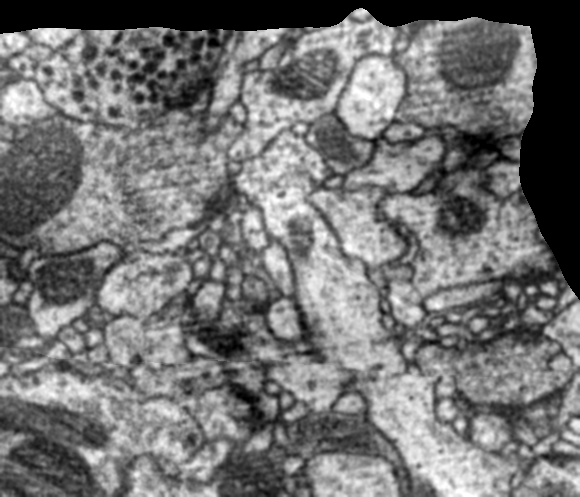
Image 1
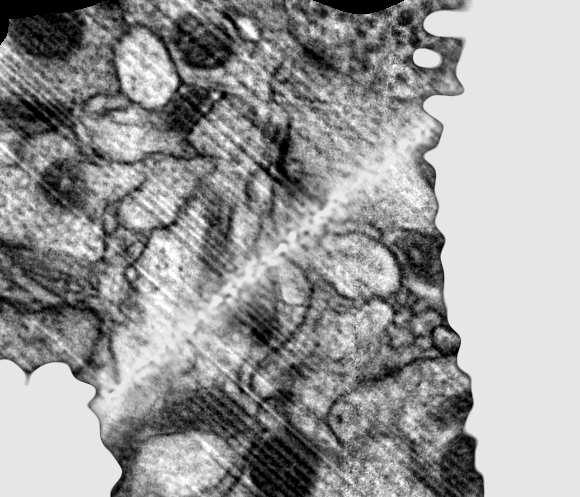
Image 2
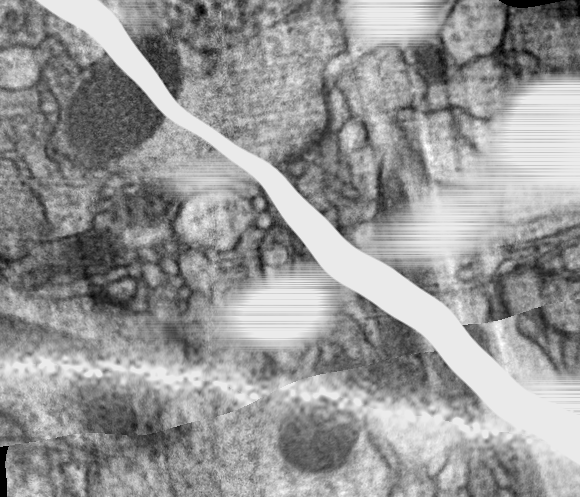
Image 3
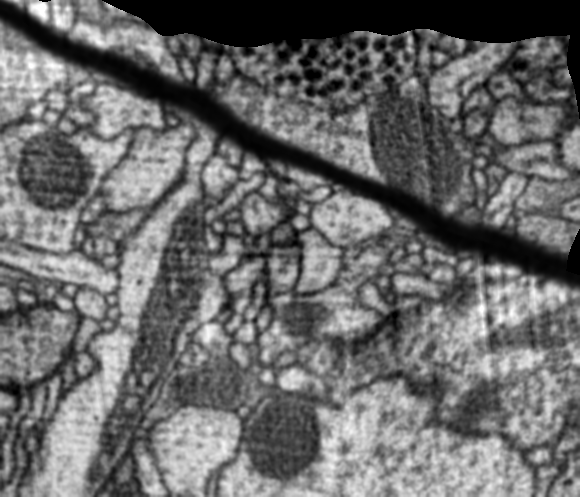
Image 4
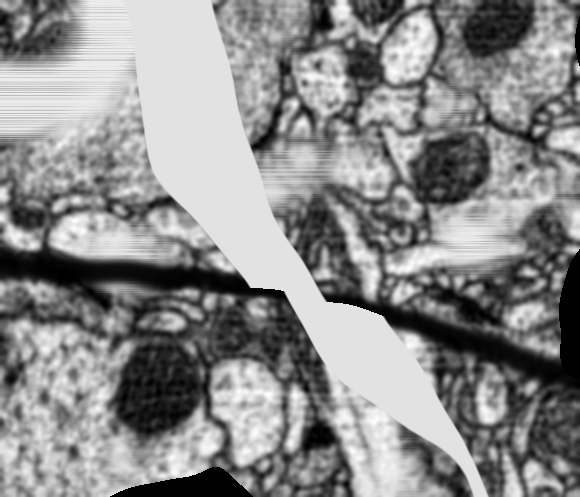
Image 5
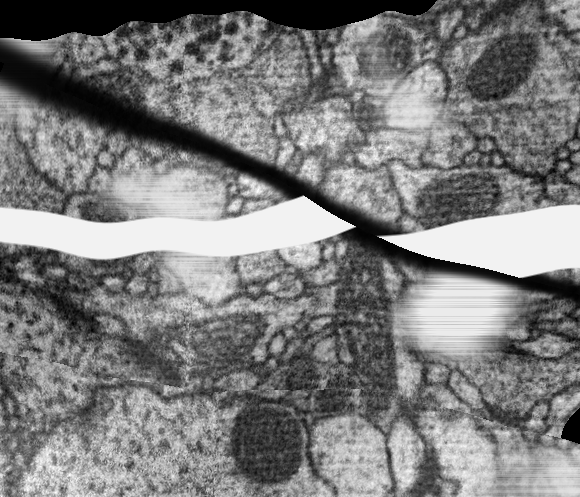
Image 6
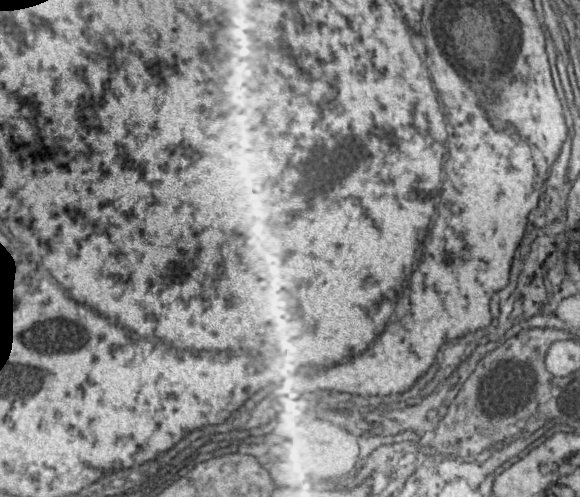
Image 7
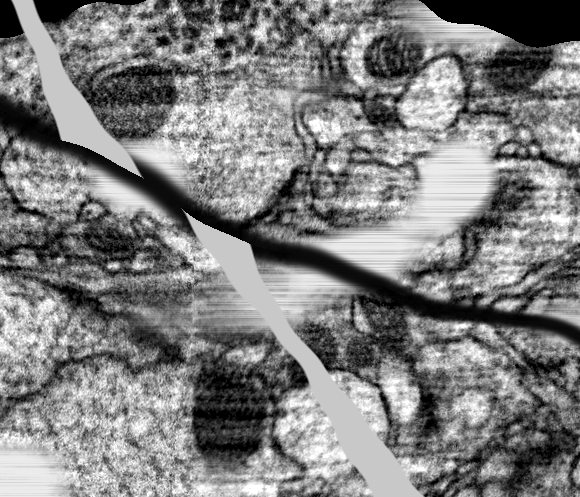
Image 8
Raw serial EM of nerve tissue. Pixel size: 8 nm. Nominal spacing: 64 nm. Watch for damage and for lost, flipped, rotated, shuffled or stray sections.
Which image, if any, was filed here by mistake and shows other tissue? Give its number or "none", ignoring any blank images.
7

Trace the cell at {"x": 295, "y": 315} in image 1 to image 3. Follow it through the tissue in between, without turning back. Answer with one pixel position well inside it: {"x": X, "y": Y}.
{"x": 362, "y": 235}

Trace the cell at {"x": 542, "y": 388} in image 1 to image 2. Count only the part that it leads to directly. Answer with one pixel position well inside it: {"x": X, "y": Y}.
{"x": 61, "y": 342}

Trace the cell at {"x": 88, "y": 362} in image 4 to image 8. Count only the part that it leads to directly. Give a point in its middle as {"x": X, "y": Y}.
{"x": 448, "y": 330}

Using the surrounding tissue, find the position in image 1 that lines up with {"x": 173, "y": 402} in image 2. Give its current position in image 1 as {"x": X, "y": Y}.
{"x": 356, "y": 422}

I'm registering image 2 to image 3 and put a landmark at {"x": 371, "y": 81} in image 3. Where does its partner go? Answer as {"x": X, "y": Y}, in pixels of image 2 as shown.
{"x": 244, "y": 130}

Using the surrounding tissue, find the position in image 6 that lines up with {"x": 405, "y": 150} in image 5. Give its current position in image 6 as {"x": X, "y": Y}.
{"x": 419, "y": 187}

